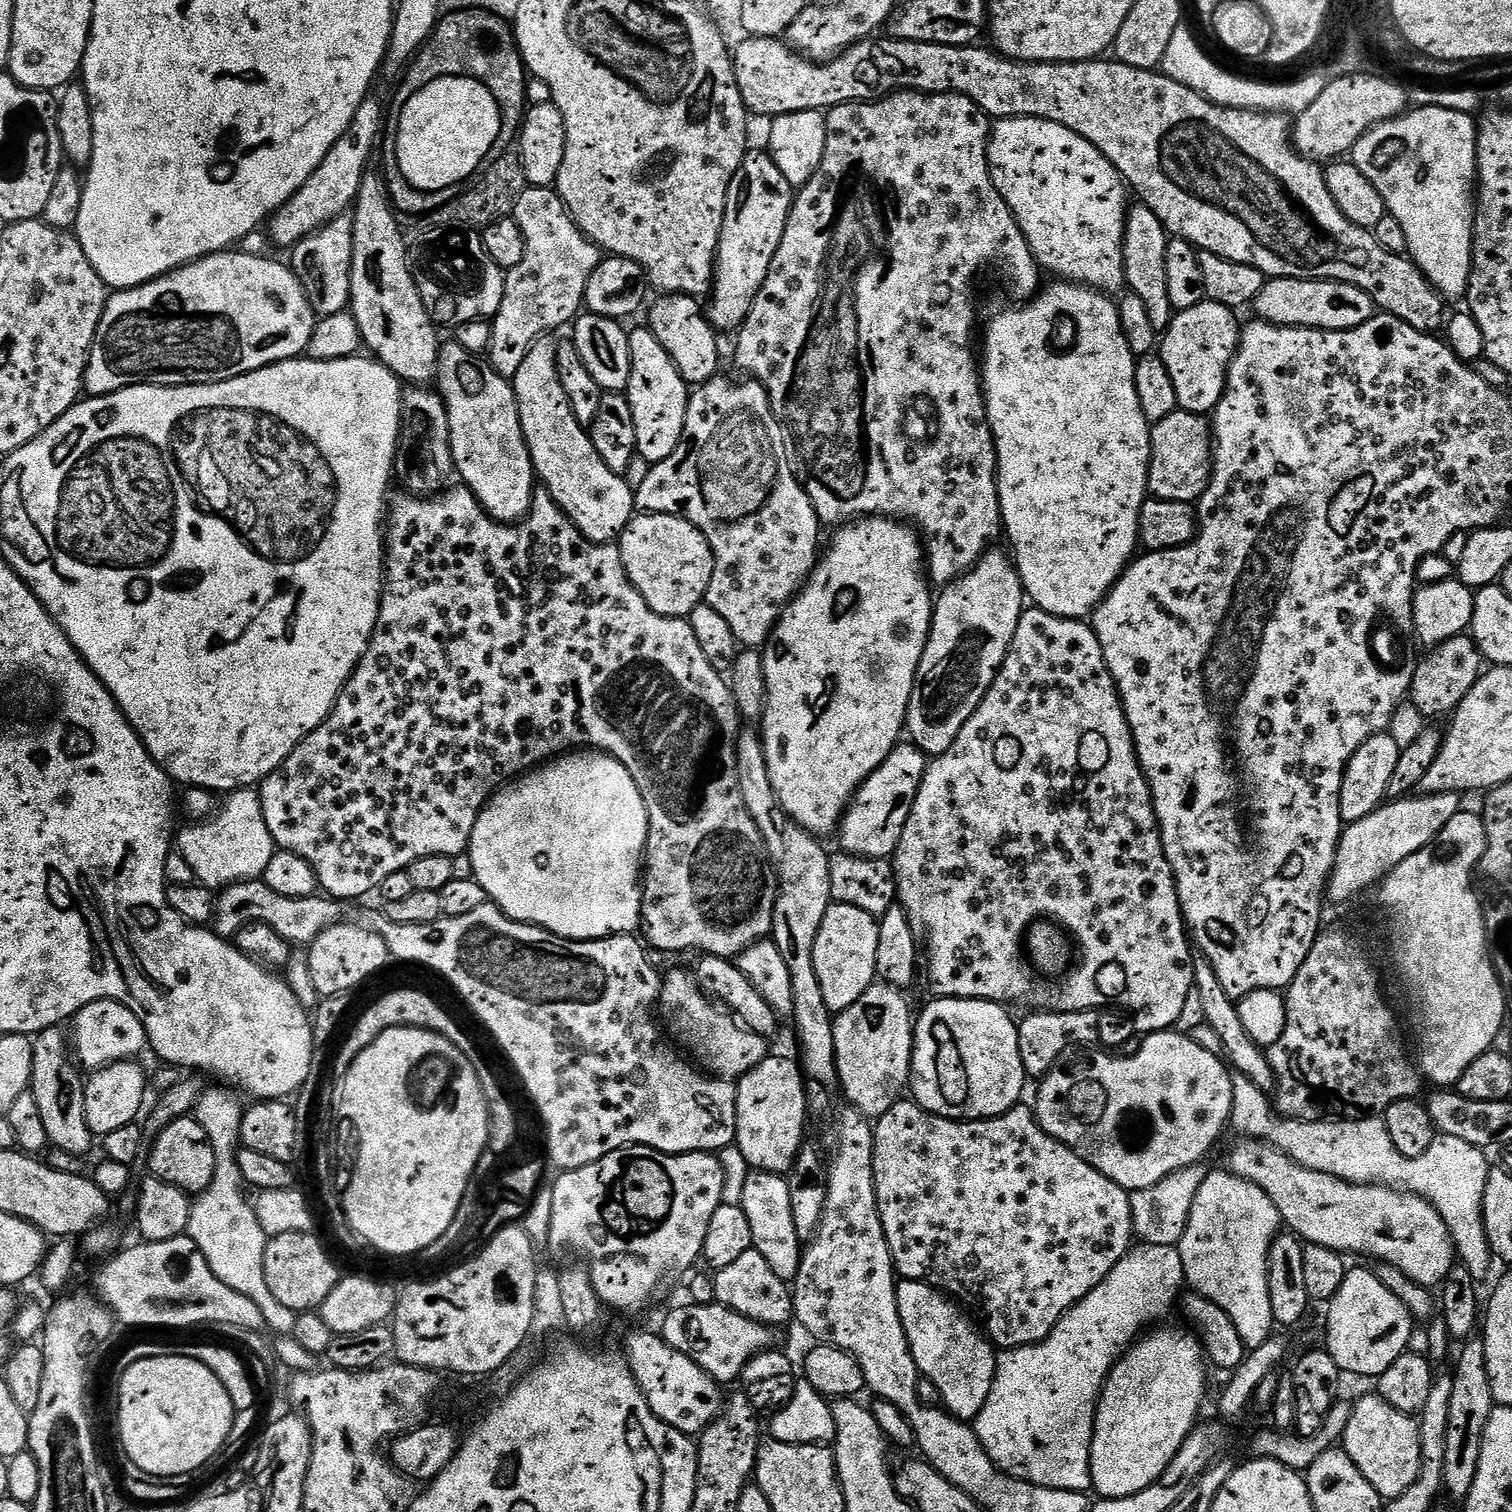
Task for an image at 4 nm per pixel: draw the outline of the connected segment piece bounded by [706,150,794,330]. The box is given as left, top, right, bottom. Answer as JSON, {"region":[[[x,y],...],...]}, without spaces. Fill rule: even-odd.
{"region":[[[767,151],[745,152],[742,166],[738,166],[726,194],[726,210],[722,218],[720,241],[716,247],[716,271],[710,285],[710,299],[707,301],[709,304],[706,304],[706,317],[714,329],[739,329],[750,314],[754,298],[758,290],[762,290],[762,282],[766,282],[770,262],[774,262],[774,254],[782,242],[782,234],[786,230],[793,199],[794,189],[786,182],[786,178],[782,178],[782,170],[778,170],[778,166]]]}

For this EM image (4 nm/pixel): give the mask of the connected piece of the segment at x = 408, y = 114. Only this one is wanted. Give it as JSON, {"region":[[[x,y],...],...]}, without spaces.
{"region":[[[442,77],[430,82],[399,109],[398,115],[400,125],[396,131],[396,153],[400,169],[404,177],[423,192],[427,188],[450,184],[453,180],[459,183],[462,176],[475,177],[481,171],[500,130],[500,114],[494,95],[482,82],[472,77]]]}

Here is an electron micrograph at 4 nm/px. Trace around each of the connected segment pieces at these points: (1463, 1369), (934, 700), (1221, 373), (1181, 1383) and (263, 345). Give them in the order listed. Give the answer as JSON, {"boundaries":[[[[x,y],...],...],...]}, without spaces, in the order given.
{"boundaries":[[[[1469,1338],[1463,1341],[1460,1357],[1456,1360],[1456,1369],[1450,1372],[1452,1389],[1450,1390],[1450,1416],[1446,1426],[1446,1446],[1444,1458],[1443,1491],[1452,1495],[1457,1502],[1468,1499],[1474,1486],[1474,1474],[1478,1470],[1478,1454],[1486,1422],[1490,1418],[1494,1401],[1490,1390],[1490,1378],[1486,1374],[1486,1354],[1484,1341]]],[[[997,550],[985,552],[984,557],[969,572],[953,580],[935,597],[932,610],[932,629],[922,654],[922,662],[916,671],[914,690],[910,694],[906,732],[911,743],[915,744],[925,757],[941,756],[958,738],[962,726],[978,710],[982,698],[990,690],[997,672],[1004,664],[1006,654],[1012,645],[1014,634],[1018,630],[1020,616],[1026,610],[1024,585],[1020,582],[1020,573],[1015,563],[1007,555]]],[[[1206,298],[1198,306],[1190,306],[1190,310],[1176,312],[1168,323],[1158,344],[1158,355],[1166,370],[1170,370],[1179,411],[1199,416],[1216,411],[1228,381],[1228,368],[1240,345],[1242,324],[1236,321],[1236,316],[1233,309]]],[[[1159,1328],[1152,1330],[1157,1332],[1149,1331],[1148,1337],[1145,1335],[1137,1339],[1121,1355],[1096,1401],[1096,1421],[1092,1431],[1088,1469],[1097,1497],[1121,1500],[1146,1490],[1167,1470],[1182,1442],[1201,1419],[1200,1407],[1208,1392],[1208,1372],[1204,1369],[1205,1349],[1188,1328],[1189,1333],[1184,1328]]],[[[235,250],[213,252],[200,260],[185,263],[182,268],[173,268],[165,276],[152,279],[149,284],[138,284],[116,290],[108,297],[102,318],[98,322],[96,337],[88,355],[88,365],[84,371],[84,392],[89,397],[105,396],[135,384],[163,384],[166,388],[177,388],[183,384],[217,384],[223,380],[233,380],[245,376],[248,372],[257,372],[259,368],[268,368],[271,364],[280,364],[284,360],[303,357],[308,351],[308,343],[318,323],[316,311],[302,290],[302,282],[287,263],[279,264],[267,255],[251,257]]]]}

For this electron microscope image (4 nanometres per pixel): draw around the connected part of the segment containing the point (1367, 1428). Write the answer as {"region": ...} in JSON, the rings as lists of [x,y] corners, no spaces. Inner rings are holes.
{"region":[[[1379,1394],[1364,1396],[1352,1404],[1350,1422],[1342,1437],[1342,1450],[1385,1502],[1398,1498],[1398,1494],[1404,1493],[1414,1478],[1418,1478],[1419,1429],[1420,1425],[1413,1417],[1394,1410],[1394,1406],[1387,1404]]]}

